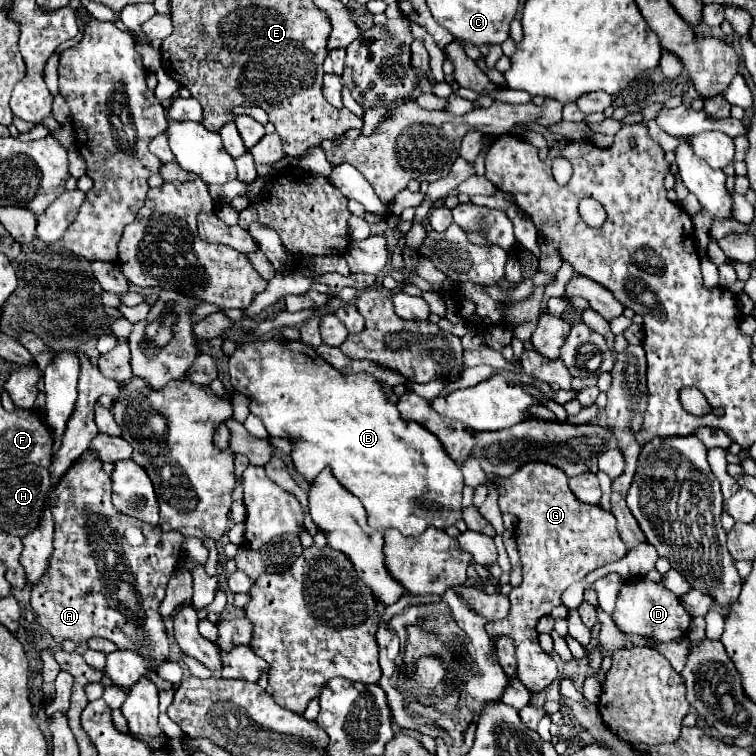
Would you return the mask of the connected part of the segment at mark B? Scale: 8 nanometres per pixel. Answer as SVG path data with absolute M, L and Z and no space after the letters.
M268 340L268 342L250 342L250 344L242 344L242 346L236 348L236 352L230 356L230 382L232 382L232 386L234 386L236 392L246 394L248 398L252 398L250 412L252 412L254 416L258 416L258 418L264 422L264 426L266 426L266 430L268 430L270 436L282 436L282 438L286 436L286 438L292 440L294 448L292 448L292 454L290 454L290 456L292 456L292 460L294 460L296 470L310 482L310 480L314 480L314 476L316 476L322 468L330 466L330 468L332 468L332 474L338 478L338 482L340 482L348 492L352 492L356 498L360 498L362 506L364 506L366 512L368 512L368 524L370 524L372 528L376 528L376 530L396 528L396 530L400 530L404 536L418 536L418 534L422 534L428 526L434 526L434 528L444 530L444 528L448 528L448 526L454 526L458 520L462 520L462 508L464 508L464 506L462 506L464 476L462 476L460 466L458 466L452 458L448 458L448 452L444 450L442 442L440 442L428 428L424 428L422 424L406 422L406 420L400 418L396 406L392 406L392 404L386 400L386 396L384 396L384 392L382 392L382 386L380 386L372 376L366 376L366 374L358 374L358 376L340 374L340 372L334 370L328 362L324 362L324 360L316 354L316 350L314 350L312 346L308 346L308 344L304 344L304 342L292 342L292 340L290 340L290 342L286 342L286 340L284 340L284 342L278 342L278 340Z

